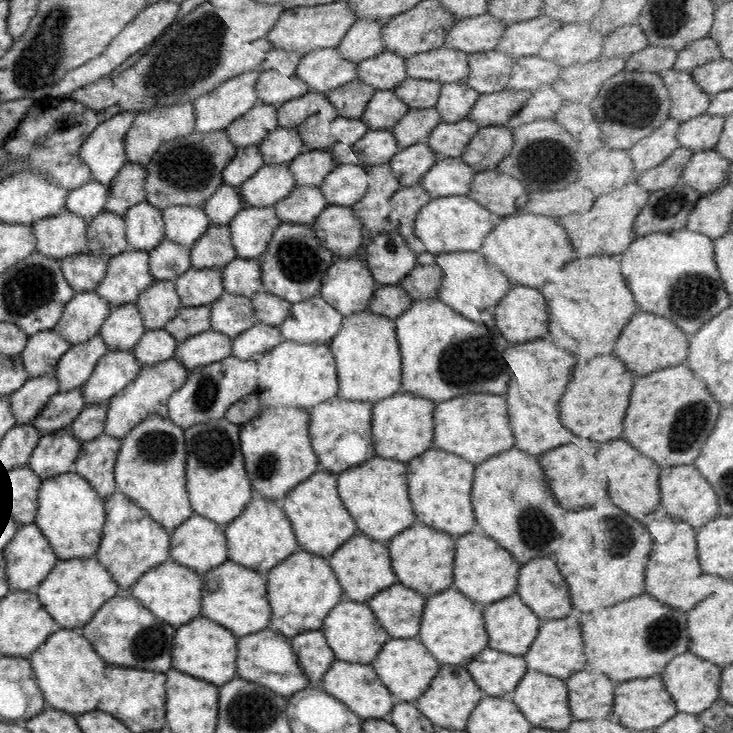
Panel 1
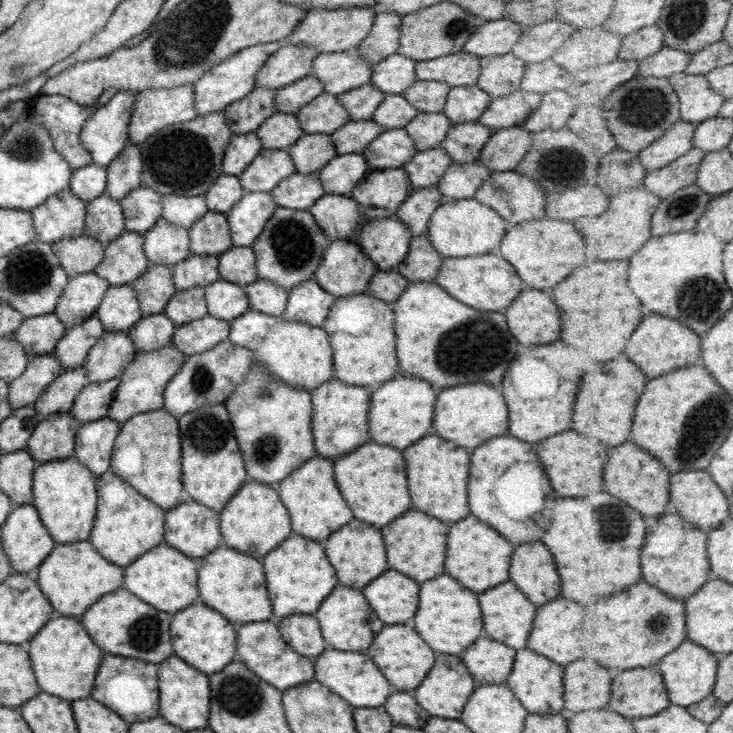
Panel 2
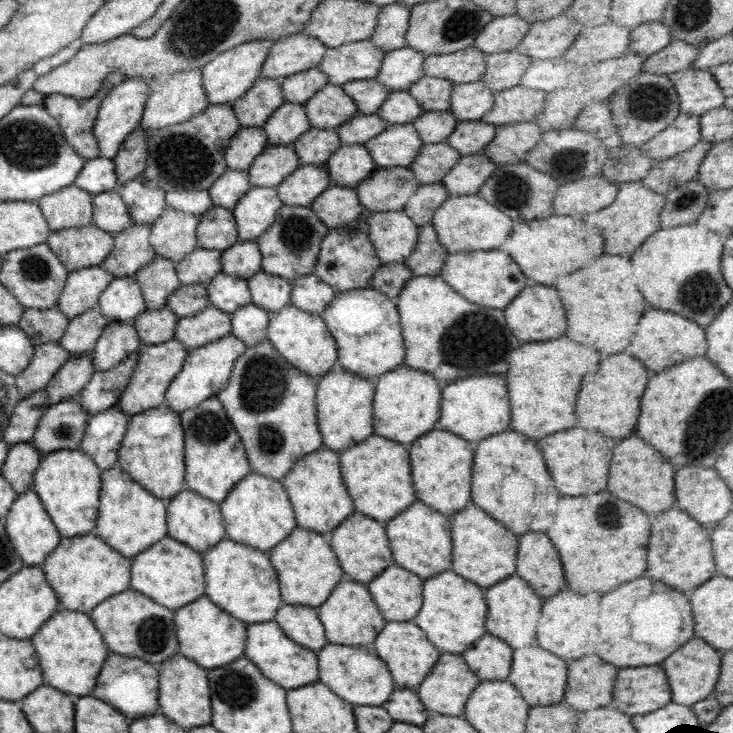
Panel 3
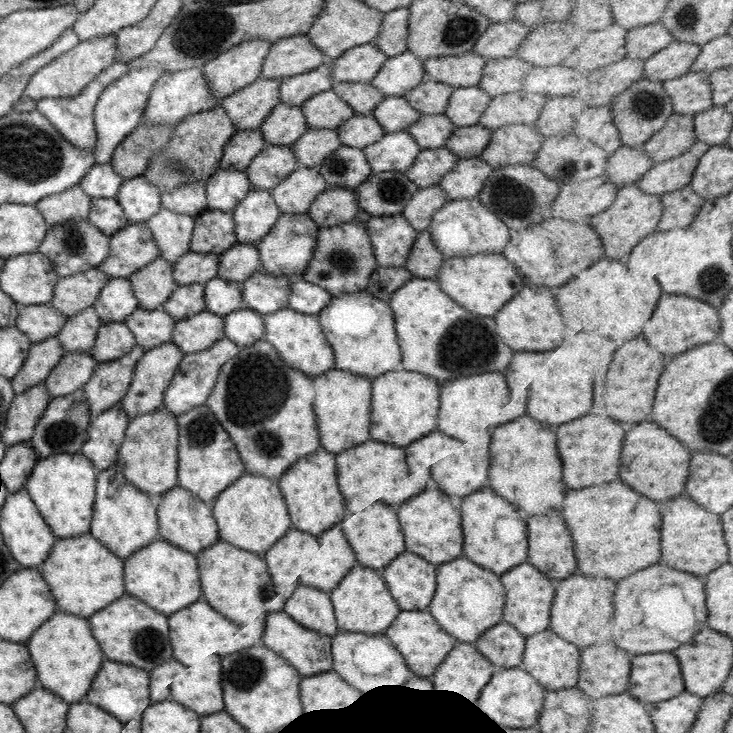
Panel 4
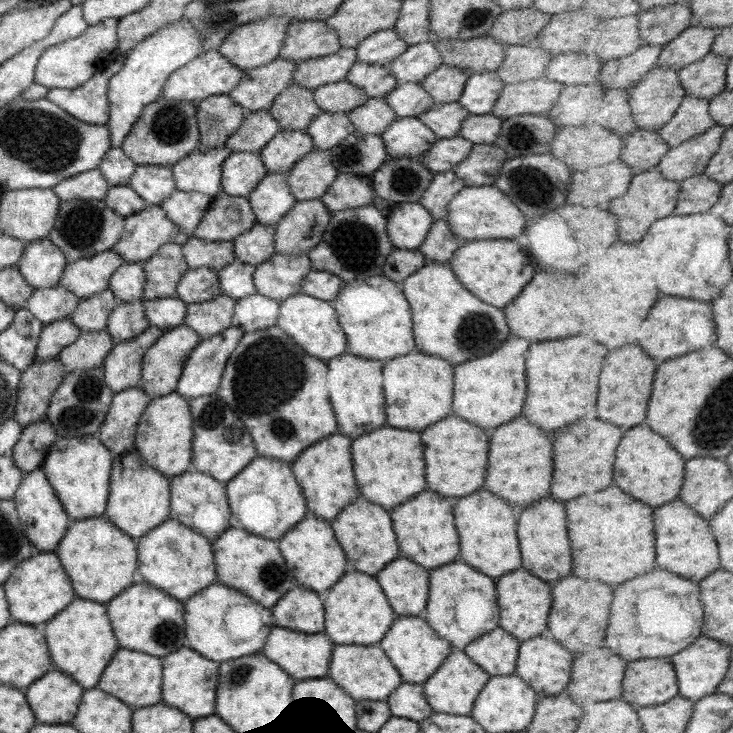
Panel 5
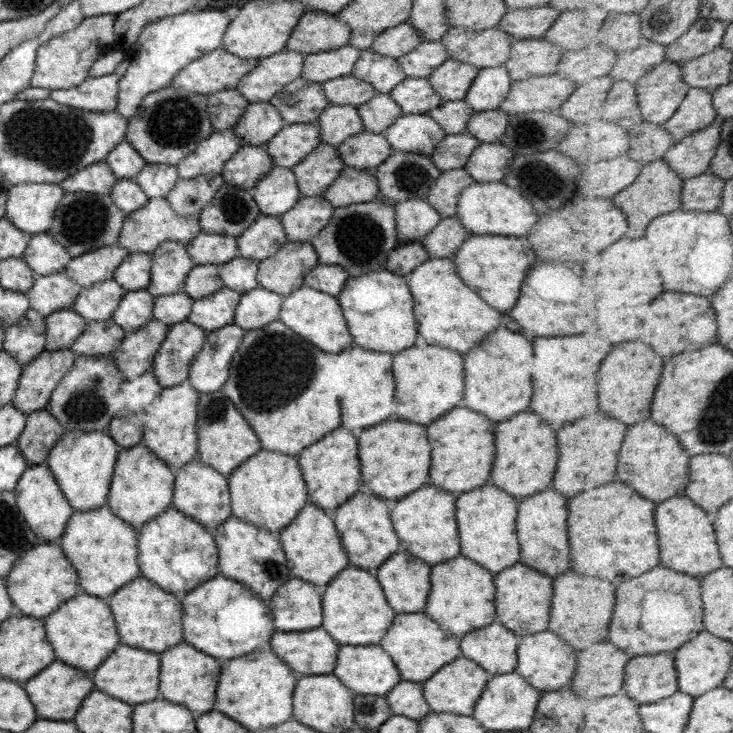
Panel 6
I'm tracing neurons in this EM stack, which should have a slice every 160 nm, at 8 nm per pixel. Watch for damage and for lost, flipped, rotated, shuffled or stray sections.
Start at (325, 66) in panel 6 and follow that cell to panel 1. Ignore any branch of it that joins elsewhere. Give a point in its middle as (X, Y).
(291, 114)

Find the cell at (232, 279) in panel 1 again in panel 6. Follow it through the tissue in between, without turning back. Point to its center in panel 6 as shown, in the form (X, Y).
(265, 235)

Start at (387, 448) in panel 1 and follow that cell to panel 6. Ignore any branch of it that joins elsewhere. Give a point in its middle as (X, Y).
(429, 380)

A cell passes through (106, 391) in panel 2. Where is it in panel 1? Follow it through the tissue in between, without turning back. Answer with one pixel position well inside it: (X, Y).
(89, 424)

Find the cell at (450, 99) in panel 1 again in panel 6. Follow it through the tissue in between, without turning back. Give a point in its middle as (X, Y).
(489, 88)

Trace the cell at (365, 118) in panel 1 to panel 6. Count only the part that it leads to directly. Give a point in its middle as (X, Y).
(413, 96)

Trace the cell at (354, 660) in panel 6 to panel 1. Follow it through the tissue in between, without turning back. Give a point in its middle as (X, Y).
(358, 686)

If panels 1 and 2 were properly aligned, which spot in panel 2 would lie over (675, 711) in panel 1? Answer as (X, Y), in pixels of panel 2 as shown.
(667, 703)

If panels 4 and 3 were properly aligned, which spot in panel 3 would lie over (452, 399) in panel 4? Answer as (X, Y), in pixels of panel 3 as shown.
(462, 390)

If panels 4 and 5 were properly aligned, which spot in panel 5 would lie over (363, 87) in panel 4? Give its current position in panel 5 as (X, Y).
(373, 78)

